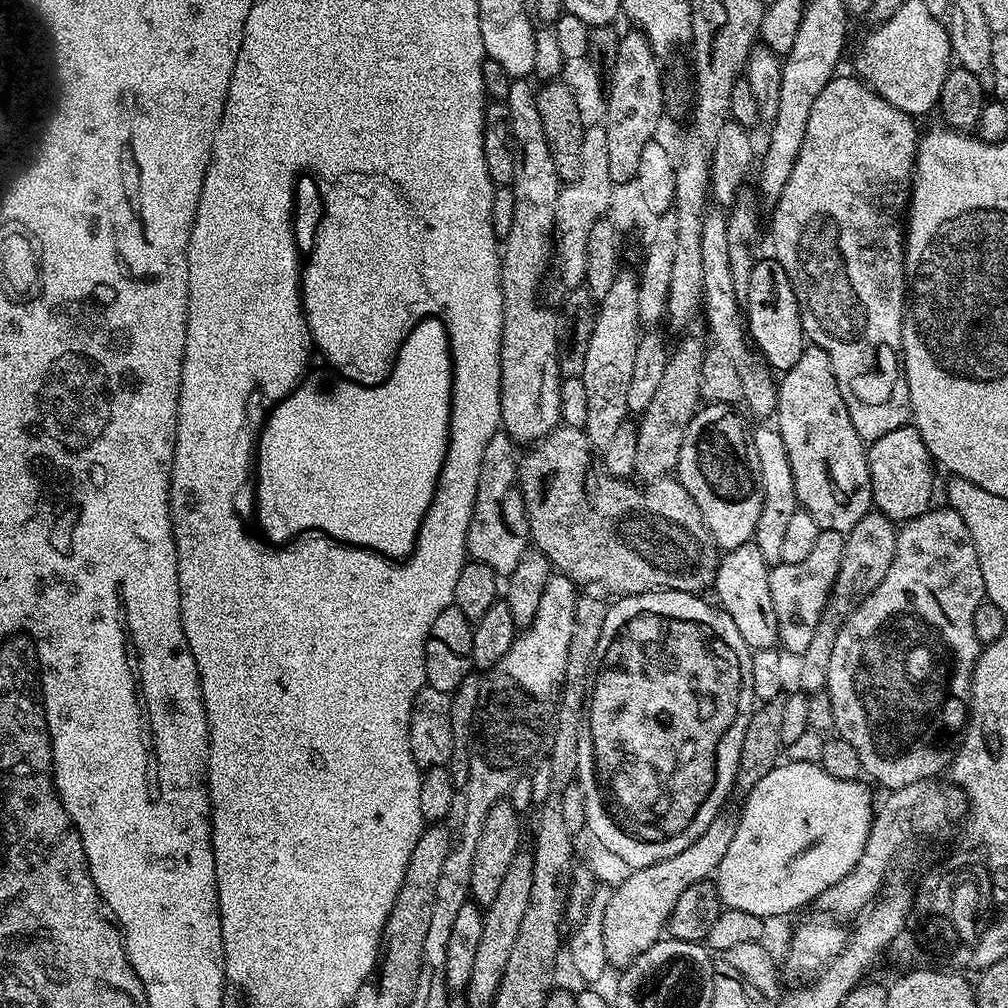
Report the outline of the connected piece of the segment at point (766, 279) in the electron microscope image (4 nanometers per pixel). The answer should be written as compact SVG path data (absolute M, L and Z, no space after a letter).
M775 258L757 259L750 274L748 299L746 301L746 331L765 364L777 373L783 374L802 358L802 350L806 347L806 337L798 298L794 294L794 286L782 270Z

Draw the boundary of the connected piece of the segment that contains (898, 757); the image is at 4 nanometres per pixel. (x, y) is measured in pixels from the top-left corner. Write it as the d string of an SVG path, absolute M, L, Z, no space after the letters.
M947 506L935 508L933 507L927 513L928 524L916 522L911 527L904 526L899 529L894 560L887 570L886 578L872 595L856 608L848 623L841 628L838 638L835 639L834 651L831 655L831 674L828 677L826 691L831 700L836 700L835 731L838 733L839 739L850 742L850 746L854 746L854 750L858 750L858 762L863 775L869 776L869 778L867 777L869 781L877 780L884 790L910 786L910 782L931 780L939 777L941 775L939 772L943 768L945 771L951 765L953 755L962 739L961 733L968 723L972 671L982 651L982 646L974 634L974 610L978 610L978 606L985 603L986 600L982 566L978 562L978 550L974 550L974 538L970 538L970 530L966 530L966 522L962 522L962 518L954 509Z

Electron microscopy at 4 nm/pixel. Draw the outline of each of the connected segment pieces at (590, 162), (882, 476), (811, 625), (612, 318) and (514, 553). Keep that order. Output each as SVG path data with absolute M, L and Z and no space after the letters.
M603 123L585 127L582 138L582 162L578 178L567 181L560 189L556 207L554 229L554 268L560 271L560 280L565 289L579 288L584 283L586 270L586 242L594 222L598 222L609 211L608 203L612 192L610 178L610 157L606 155L606 130Z
M914 426L890 430L890 434L882 434L882 438L871 441L867 450L873 505L893 522L919 521L933 503L931 500L934 461L926 450L926 442L922 442L922 434L918 434Z
M821 530L818 543L802 562L774 564L768 569L770 598L774 598L774 610L780 623L780 640L793 654L804 652L814 638L815 627L822 618L824 607L828 605L828 596L838 578L843 549L844 536L841 533Z
M617 271L614 286L610 286L606 298L598 302L596 325L590 334L590 346L586 350L586 366L583 374L586 386L586 426L584 433L588 436L593 449L596 450L602 450L606 446L610 446L610 442L614 442L614 433L618 431L618 426L625 424L626 417L629 415L626 390L630 390L630 374L634 374L634 354L642 335L642 325L638 314L638 276L635 271L624 271Z
M503 430L496 432L494 438L486 442L486 451L482 453L482 470L478 473L478 498L474 498L470 530L466 530L466 546L471 559L490 566L490 570L494 570L500 578L511 576L514 566L518 566L518 562L530 548L528 519L520 493L518 448Z

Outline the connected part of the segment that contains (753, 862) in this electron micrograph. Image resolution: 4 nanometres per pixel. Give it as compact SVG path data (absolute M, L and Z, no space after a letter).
M793 760L777 763L776 767L770 770L770 774L766 774L766 778L762 778L762 782L758 782L758 786L754 786L754 790L747 793L745 800L748 801L745 802L744 809L738 812L734 842L730 842L730 850L726 850L726 858L722 858L722 862L714 873L714 883L720 895L721 905L724 908L742 910L746 914L765 918L788 916L791 912L806 907L807 904L809 907L816 901L818 894L822 894L822 890L830 890L830 886L842 882L842 878L846 878L846 874L850 874L850 870L854 870L854 866L858 866L858 858L862 858L862 850L866 850L866 838L870 838L874 799L872 800L872 792L867 786L869 787L867 783L860 780L834 778L830 774L826 774L826 770L819 764L794 762Z

